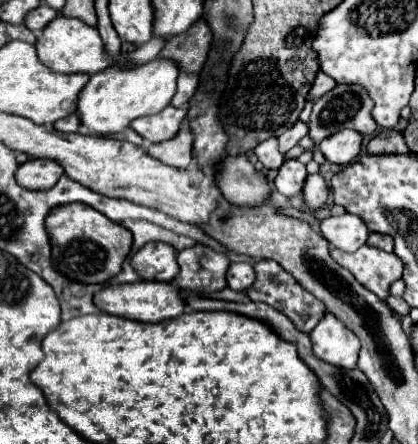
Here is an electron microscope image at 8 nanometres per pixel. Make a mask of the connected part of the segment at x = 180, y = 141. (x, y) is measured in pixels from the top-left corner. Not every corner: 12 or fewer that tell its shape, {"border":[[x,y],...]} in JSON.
{"border":[[189,121],[163,143],[149,145],[157,161],[187,169],[193,161]]}

